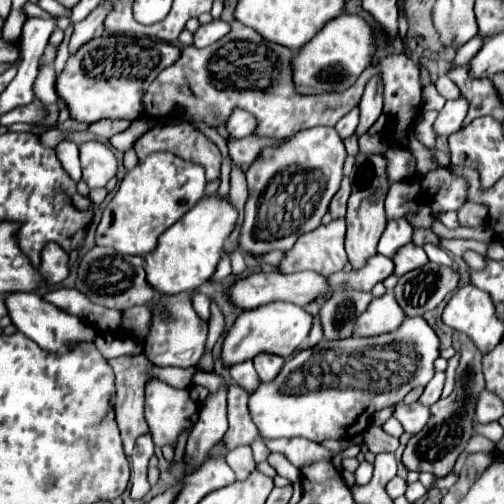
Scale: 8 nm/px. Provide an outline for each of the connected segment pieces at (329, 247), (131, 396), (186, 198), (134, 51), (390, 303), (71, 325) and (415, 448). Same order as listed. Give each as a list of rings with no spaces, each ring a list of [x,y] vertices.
[[[336,219],[328,225],[320,225],[318,229],[304,233],[292,249],[284,251],[284,259],[278,265],[282,273],[294,271],[314,271],[322,277],[328,277],[336,271],[342,271],[348,263],[344,251],[344,235],[346,221]]]
[[[134,355],[134,357],[116,357],[108,361],[110,367],[114,369],[116,375],[116,423],[122,433],[122,443],[126,455],[132,453],[132,447],[138,439],[138,435],[144,435],[148,431],[146,419],[144,419],[144,387],[150,379],[160,379],[176,388],[190,388],[190,379],[198,371],[194,367],[190,369],[178,369],[178,367],[156,367],[152,365],[144,355]]]
[[[168,151],[150,153],[142,163],[126,173],[116,195],[106,205],[96,229],[96,245],[114,247],[128,255],[150,253],[156,247],[158,237],[188,213],[198,199],[202,199],[204,187],[206,177],[202,165],[180,159]]]
[[[102,35],[84,43],[74,55],[68,57],[66,67],[56,75],[56,95],[68,107],[70,119],[78,123],[96,123],[100,119],[126,119],[134,121],[142,111],[142,95],[148,85],[158,77],[158,73],[180,59],[180,49],[164,41],[152,41],[150,37],[130,37],[130,35]]]
[[[384,293],[382,297],[374,297],[368,309],[354,321],[354,335],[370,337],[382,335],[386,331],[394,331],[398,323],[402,323],[406,315],[400,311],[392,293]]]
[[[10,293],[6,295],[6,307],[8,315],[14,323],[14,327],[24,333],[28,339],[38,343],[42,349],[48,351],[60,351],[62,347],[70,347],[76,341],[94,341],[96,329],[80,317],[74,317],[66,311],[58,311],[58,307],[46,303],[38,293]]]
[[[460,331],[452,333],[452,347],[460,353],[460,367],[456,371],[456,387],[452,391],[452,395],[448,395],[446,399],[438,399],[430,411],[430,423],[426,423],[426,427],[414,435],[402,455],[402,463],[408,471],[426,471],[426,473],[434,473],[438,477],[444,477],[452,471],[458,455],[464,451],[464,447],[468,445],[472,433],[474,433],[474,407],[476,407],[476,399],[480,395],[480,391],[486,387],[484,385],[484,375],[482,375],[482,353],[474,347],[474,343]]]

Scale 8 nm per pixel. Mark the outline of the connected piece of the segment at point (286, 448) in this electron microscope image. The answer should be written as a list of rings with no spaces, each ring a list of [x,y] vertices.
[[[292,437],[292,439],[264,439],[266,447],[270,451],[276,451],[276,453],[282,453],[296,469],[304,469],[306,465],[310,463],[316,463],[316,461],[326,461],[326,459],[332,459],[334,455],[320,443],[314,443],[314,441],[308,441],[308,439],[302,439],[302,437]]]

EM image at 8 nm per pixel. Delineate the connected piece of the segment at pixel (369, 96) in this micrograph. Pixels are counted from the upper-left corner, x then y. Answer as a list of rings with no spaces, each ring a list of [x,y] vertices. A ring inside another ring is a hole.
[[[372,77],[366,83],[362,101],[360,101],[360,123],[356,129],[356,135],[364,135],[368,127],[380,117],[382,113],[382,81],[378,77]]]

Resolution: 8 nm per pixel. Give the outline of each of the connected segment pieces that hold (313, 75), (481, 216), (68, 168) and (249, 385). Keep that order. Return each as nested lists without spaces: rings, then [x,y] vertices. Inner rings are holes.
[[[340,13],[338,17],[330,19],[322,31],[318,31],[306,47],[300,47],[290,61],[292,67],[292,81],[298,95],[320,95],[320,93],[332,93],[332,91],[344,91],[348,89],[354,79],[370,65],[372,53],[376,49],[376,39],[372,35],[372,29],[360,19],[358,15]]]
[[[466,201],[466,203],[460,207],[458,217],[460,217],[460,225],[462,225],[462,227],[480,227],[480,225],[484,225],[484,221],[488,219],[488,211],[486,211],[486,207],[482,207],[482,205],[478,205],[478,203]]]
[[[60,141],[56,147],[56,157],[62,165],[62,169],[68,173],[68,177],[78,183],[80,181],[80,161],[78,161],[78,145],[72,141]]]
[[[249,359],[242,363],[232,366],[230,369],[230,377],[236,385],[240,385],[244,391],[248,391],[250,395],[258,389],[260,385],[260,379],[256,375],[256,370],[254,368],[253,360]]]

